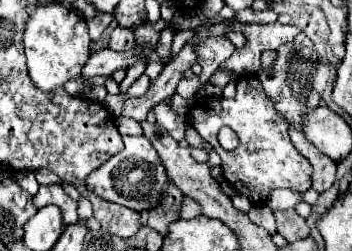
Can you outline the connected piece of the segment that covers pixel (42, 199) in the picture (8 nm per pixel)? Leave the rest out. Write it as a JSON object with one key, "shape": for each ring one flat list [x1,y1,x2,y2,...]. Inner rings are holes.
{"shape":[[41,185,39,193,33,197,33,201,35,201,35,207,39,207,39,209,45,205,57,205,61,209,63,221,67,225,79,221,77,203,63,191,61,185]]}

